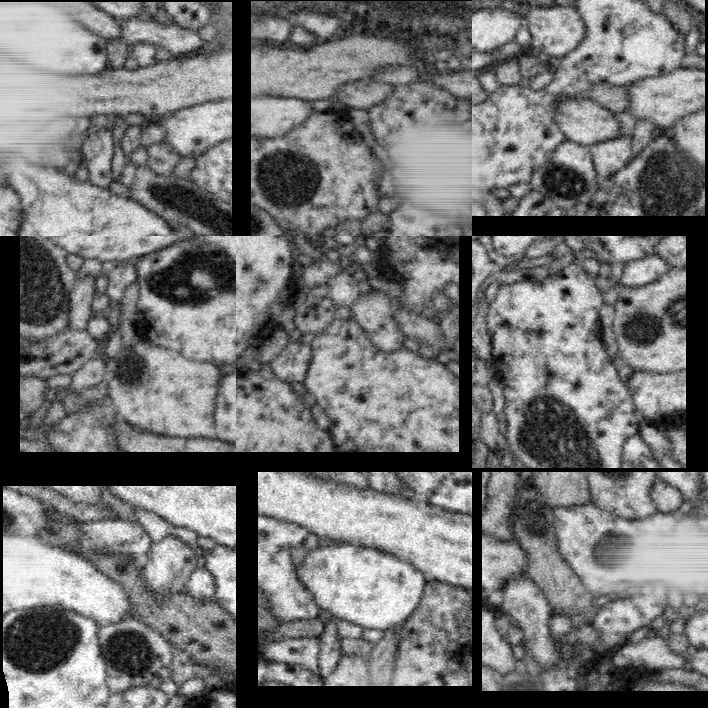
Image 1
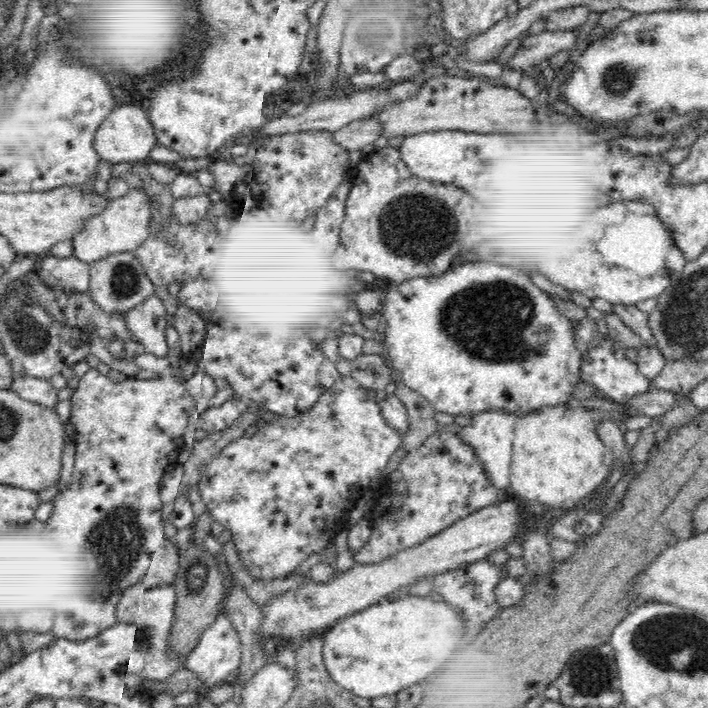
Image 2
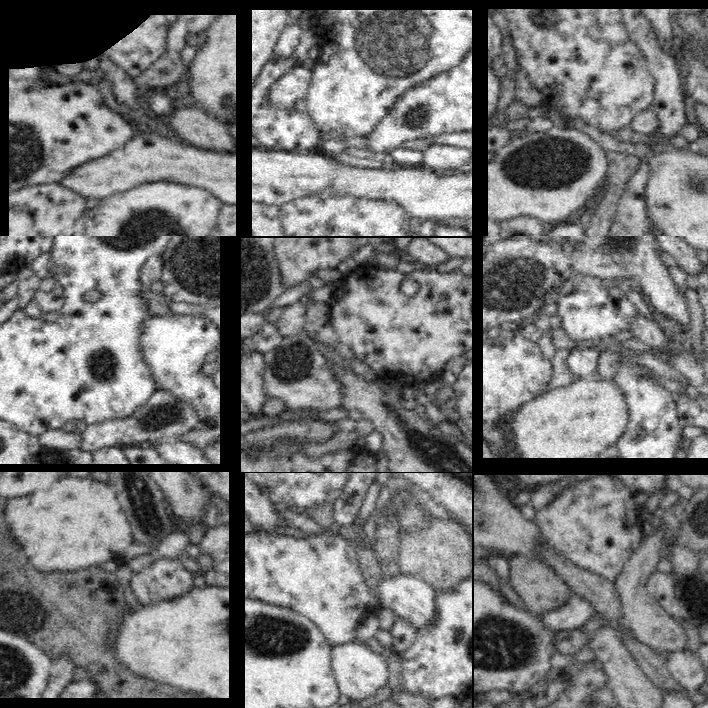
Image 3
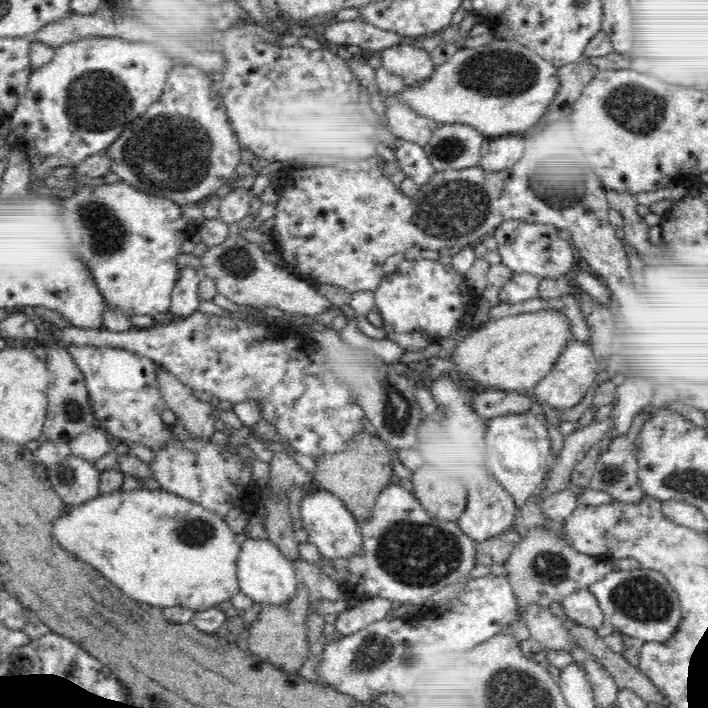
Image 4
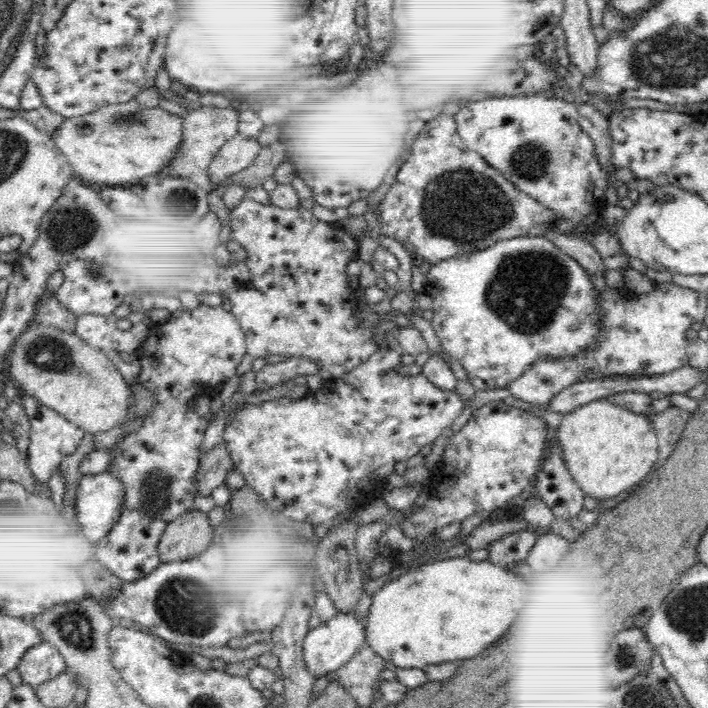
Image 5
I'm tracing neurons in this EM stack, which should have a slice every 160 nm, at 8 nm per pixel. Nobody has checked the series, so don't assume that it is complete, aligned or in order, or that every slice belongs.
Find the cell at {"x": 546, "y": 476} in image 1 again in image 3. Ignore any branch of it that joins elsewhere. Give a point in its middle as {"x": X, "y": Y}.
{"x": 541, "y": 591}

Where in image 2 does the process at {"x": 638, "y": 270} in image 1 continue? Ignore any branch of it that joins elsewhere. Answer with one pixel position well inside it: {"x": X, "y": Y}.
{"x": 40, "y": 391}

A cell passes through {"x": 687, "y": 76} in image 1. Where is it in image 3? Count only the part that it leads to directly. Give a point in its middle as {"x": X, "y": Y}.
{"x": 546, "y": 176}

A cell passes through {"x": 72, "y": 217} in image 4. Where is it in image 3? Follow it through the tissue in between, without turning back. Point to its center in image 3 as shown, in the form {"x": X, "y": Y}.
{"x": 173, "y": 347}

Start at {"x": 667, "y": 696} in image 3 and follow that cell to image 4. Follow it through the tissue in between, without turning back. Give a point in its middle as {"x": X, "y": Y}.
{"x": 604, "y": 689}

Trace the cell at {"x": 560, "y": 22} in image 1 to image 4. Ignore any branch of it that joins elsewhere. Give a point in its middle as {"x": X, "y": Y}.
{"x": 424, "y": 8}

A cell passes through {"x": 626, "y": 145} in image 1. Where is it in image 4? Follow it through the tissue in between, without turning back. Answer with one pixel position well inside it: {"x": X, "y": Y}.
{"x": 501, "y": 154}

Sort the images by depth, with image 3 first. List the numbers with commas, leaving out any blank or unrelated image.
3, 4, 5, 2, 1

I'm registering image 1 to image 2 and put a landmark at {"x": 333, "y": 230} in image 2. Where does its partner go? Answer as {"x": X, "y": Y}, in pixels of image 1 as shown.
{"x": 367, "y": 186}

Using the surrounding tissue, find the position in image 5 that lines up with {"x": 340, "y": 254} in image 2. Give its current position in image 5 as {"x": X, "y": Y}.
{"x": 384, "y": 222}

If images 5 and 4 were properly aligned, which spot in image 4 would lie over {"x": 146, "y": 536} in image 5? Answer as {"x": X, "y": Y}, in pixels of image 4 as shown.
{"x": 475, "y": 483}

